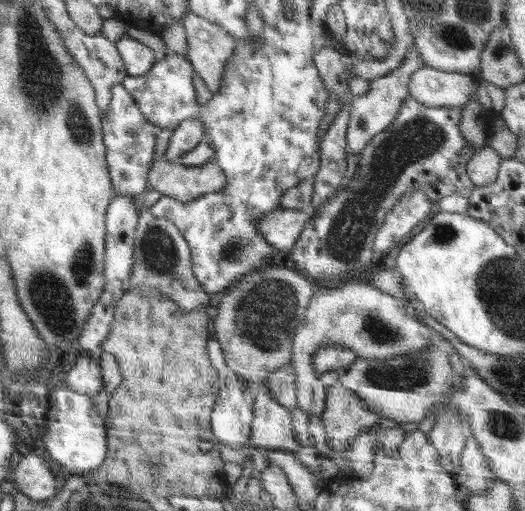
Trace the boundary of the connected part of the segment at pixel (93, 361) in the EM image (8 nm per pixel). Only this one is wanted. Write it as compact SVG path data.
M83 352L74 363L62 374L67 386L81 395L97 395L103 389L103 379L96 354Z

